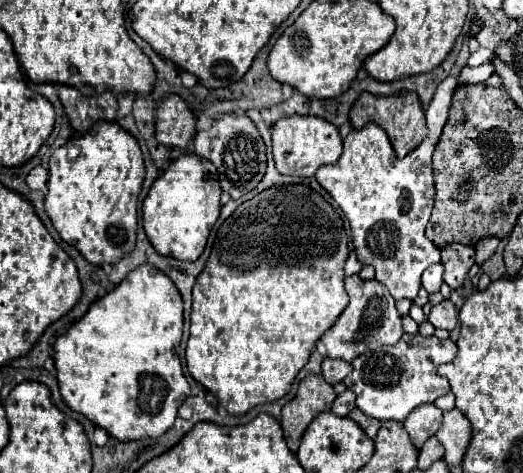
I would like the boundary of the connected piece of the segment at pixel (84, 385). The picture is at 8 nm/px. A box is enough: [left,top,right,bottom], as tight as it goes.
[53,266,189,440]

